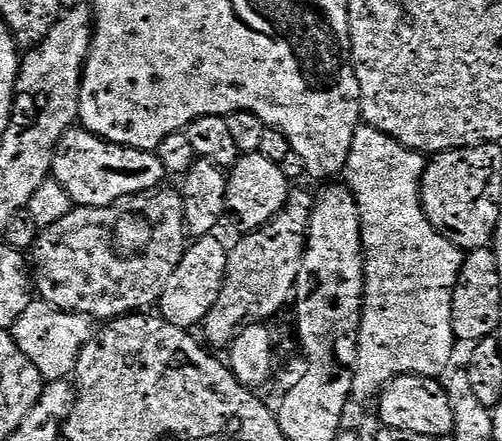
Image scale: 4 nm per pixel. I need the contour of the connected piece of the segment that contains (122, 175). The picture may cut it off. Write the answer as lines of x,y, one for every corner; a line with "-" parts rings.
71,129
62,138
52,175
79,208
117,205
137,191
152,190
162,178
167,178
166,167
155,152
111,143
93,130
78,130

